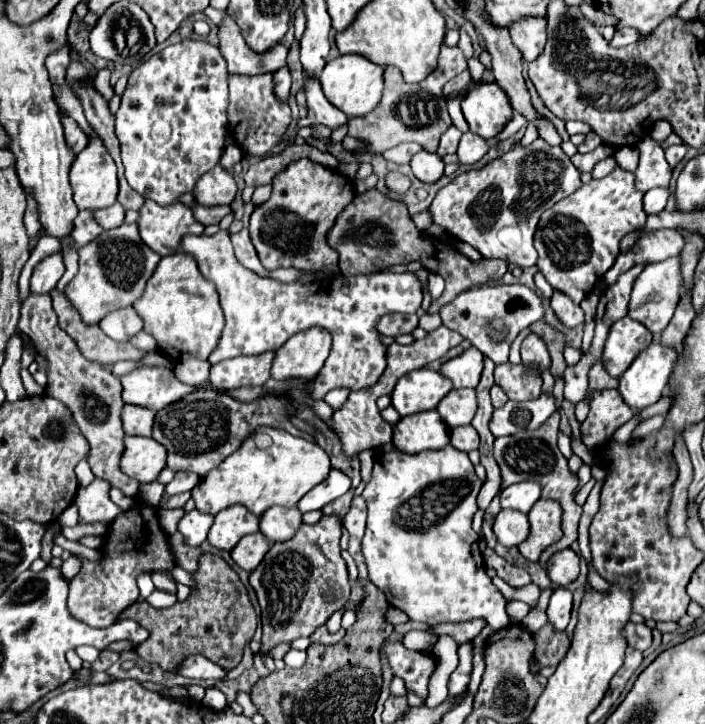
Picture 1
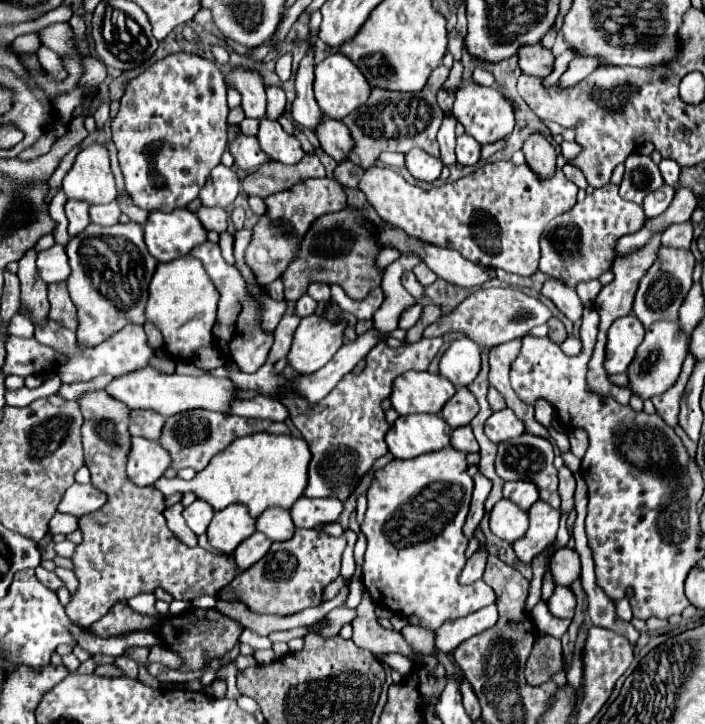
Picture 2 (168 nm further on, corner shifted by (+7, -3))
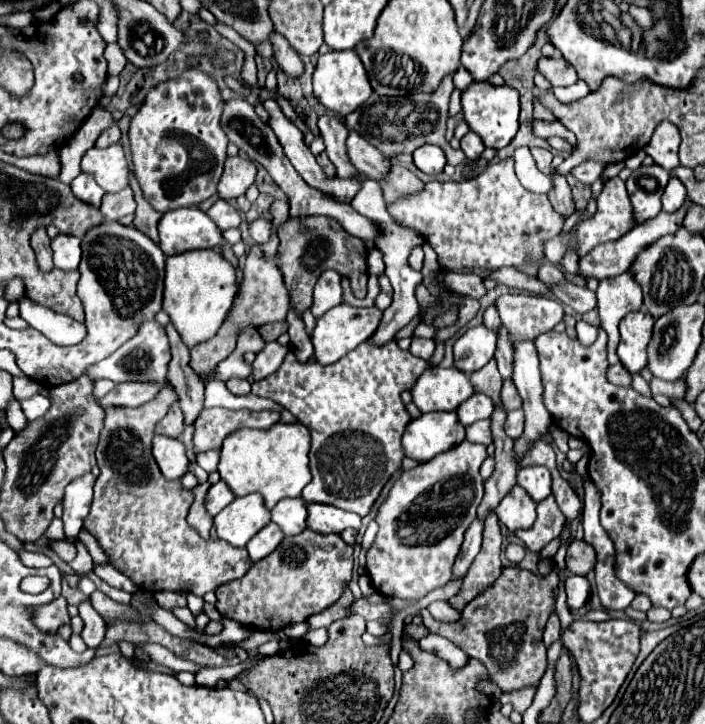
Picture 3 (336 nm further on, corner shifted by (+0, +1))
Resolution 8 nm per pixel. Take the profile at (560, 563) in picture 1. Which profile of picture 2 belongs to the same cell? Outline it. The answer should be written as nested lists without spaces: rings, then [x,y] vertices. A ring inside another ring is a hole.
[[[561,547],[551,561],[551,573],[555,585],[571,585],[581,575],[581,563],[575,549]]]

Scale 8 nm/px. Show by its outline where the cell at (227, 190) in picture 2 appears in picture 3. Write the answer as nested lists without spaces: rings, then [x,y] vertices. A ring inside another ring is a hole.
[[[228,157],[218,183],[218,197],[224,201],[238,199],[254,183],[256,167],[248,157]]]

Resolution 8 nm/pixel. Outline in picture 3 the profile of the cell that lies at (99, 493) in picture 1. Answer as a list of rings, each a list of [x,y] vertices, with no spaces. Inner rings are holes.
[[[76,541],[76,549],[78,549],[78,555],[76,555],[76,559],[70,561],[68,565],[70,565],[76,573],[80,573],[80,575],[82,575],[82,573],[90,573],[90,571],[92,571],[92,557],[90,557],[86,545],[84,545],[82,541]]]

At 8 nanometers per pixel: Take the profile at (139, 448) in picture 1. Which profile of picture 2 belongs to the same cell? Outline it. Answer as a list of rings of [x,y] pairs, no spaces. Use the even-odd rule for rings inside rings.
[[[133,437],[131,453],[127,461],[127,475],[137,485],[153,485],[171,467],[171,455],[159,441]]]

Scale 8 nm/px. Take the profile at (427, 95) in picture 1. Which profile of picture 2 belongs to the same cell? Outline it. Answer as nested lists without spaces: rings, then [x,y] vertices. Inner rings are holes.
[[[439,65],[431,73],[421,93],[399,93],[399,91],[373,89],[367,103],[361,105],[357,111],[353,111],[353,115],[347,115],[343,119],[343,123],[349,127],[351,137],[355,141],[351,161],[361,165],[363,169],[369,169],[375,165],[377,157],[383,151],[389,149],[397,153],[407,153],[413,147],[419,147],[433,157],[439,157],[439,145],[435,137],[443,121],[443,111],[439,109],[435,97],[447,77],[449,77],[449,69],[445,65]]]

